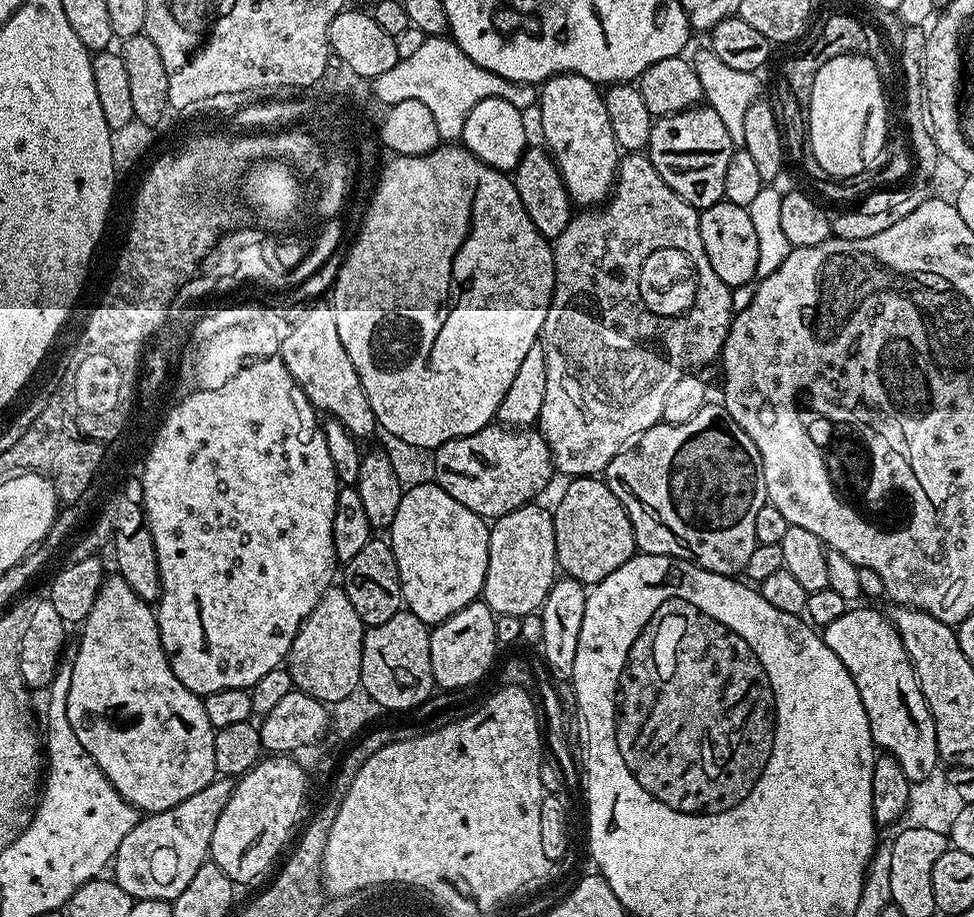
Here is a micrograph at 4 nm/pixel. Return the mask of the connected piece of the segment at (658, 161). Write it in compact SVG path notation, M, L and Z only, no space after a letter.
M697 106L659 117L650 130L646 155L666 186L674 189L693 208L703 210L724 200L726 166L730 166L733 151L731 136L715 110Z

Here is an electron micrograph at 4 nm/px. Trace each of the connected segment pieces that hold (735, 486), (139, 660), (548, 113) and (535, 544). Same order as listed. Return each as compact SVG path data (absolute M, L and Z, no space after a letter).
M705 402L702 410L690 418L690 422L681 424L656 424L650 430L646 430L640 435L639 440L630 448L619 452L607 468L604 469L602 476L606 481L609 490L618 498L618 502L626 510L626 514L632 523L632 533L636 536L636 546L641 553L649 556L677 556L679 560L691 560L700 568L705 568L711 572L717 572L723 576L735 577L743 573L746 562L750 562L750 554L754 554L756 549L756 535L754 534L754 522L758 519L758 510L768 500L769 485L764 479L764 465L760 463L760 451L754 446L750 434L730 418L730 414L724 409L723 403Z
M119 578L105 579L94 598L94 606L90 606L90 614L84 619L82 631L84 633L80 636L80 645L77 646L73 659L73 677L70 683L66 714L69 716L70 726L73 727L78 740L82 742L82 746L90 752L91 757L105 772L105 776L113 784L114 790L127 803L139 809L141 813L151 814L178 806L178 802L190 798L190 794L198 794L198 790L206 787L211 780L217 779L218 773L214 766L216 729L212 727L210 718L206 718L203 699L197 696L195 692L186 690L186 686L182 686L182 682L178 682L174 670L168 664L168 655L164 652L164 647L160 641L160 631L158 630L153 605L149 601L138 598L138 594L134 594L134 590L130 590L130 586L126 586L124 580Z
M560 72L545 80L539 89L539 108L543 143L555 160L572 204L603 205L615 185L622 149L616 145L614 130L610 130L610 117L606 114L601 89L578 74Z
M539 503L523 504L518 510L508 512L505 516L495 517L488 533L488 569L484 579L482 599L497 616L514 614L523 617L535 613L544 607L544 599L552 585L558 580L556 563L556 543L554 542L553 513L539 508Z

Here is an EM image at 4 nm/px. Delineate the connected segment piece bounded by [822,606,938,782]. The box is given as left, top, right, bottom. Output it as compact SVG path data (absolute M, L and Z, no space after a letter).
M849 607L842 614L842 618L834 618L822 630L826 646L838 654L842 666L854 678L854 686L858 686L862 706L866 710L866 718L870 722L870 734L872 742L877 749L883 750L887 755L896 759L898 766L902 766L902 774L913 782L926 778L932 771L938 768L938 757L936 754L936 727L934 718L930 714L930 706L920 689L920 683L916 672L912 669L912 660L906 654L902 646L902 638L896 632L891 619L872 608Z

